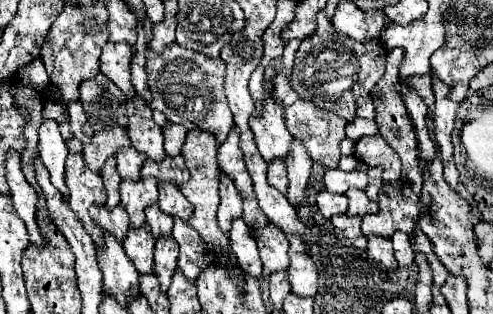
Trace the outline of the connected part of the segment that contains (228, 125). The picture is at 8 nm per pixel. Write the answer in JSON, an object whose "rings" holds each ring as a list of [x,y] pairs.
{"rings":[[[147,17],[141,23],[145,27],[145,35],[149,35],[145,71],[147,71],[149,89],[153,95],[151,107],[163,111],[167,121],[171,121],[171,123],[179,123],[187,129],[213,131],[213,135],[219,141],[225,141],[229,131],[235,125],[233,115],[227,105],[227,99],[225,99],[225,91],[223,91],[225,63],[219,57],[215,57],[215,59],[205,57],[205,55],[189,51],[177,43],[171,43],[169,47],[165,47],[165,51],[161,55],[157,55],[149,49],[149,41],[153,37],[153,31],[151,31],[153,23],[149,23]]]}

